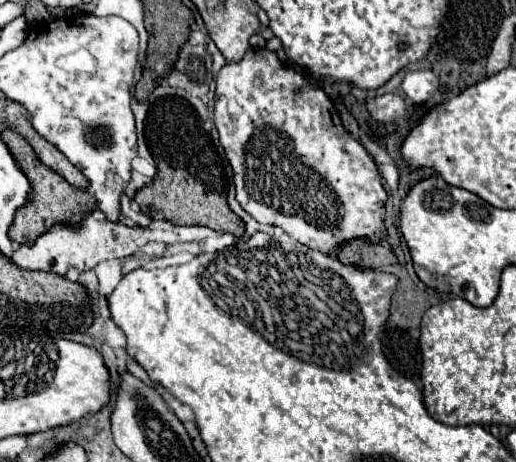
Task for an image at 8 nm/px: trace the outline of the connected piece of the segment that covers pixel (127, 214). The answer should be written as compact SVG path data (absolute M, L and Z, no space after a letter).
M127 195L121 197L121 219L119 219L123 225L129 225L129 227L139 227L139 225L149 225L151 219L141 213L141 211L133 211L131 207L131 199Z

